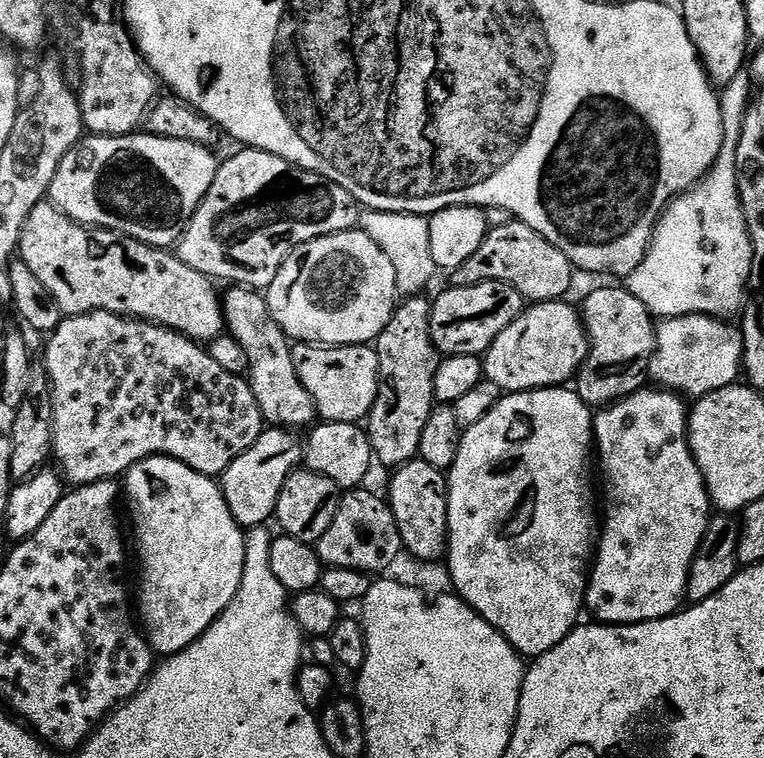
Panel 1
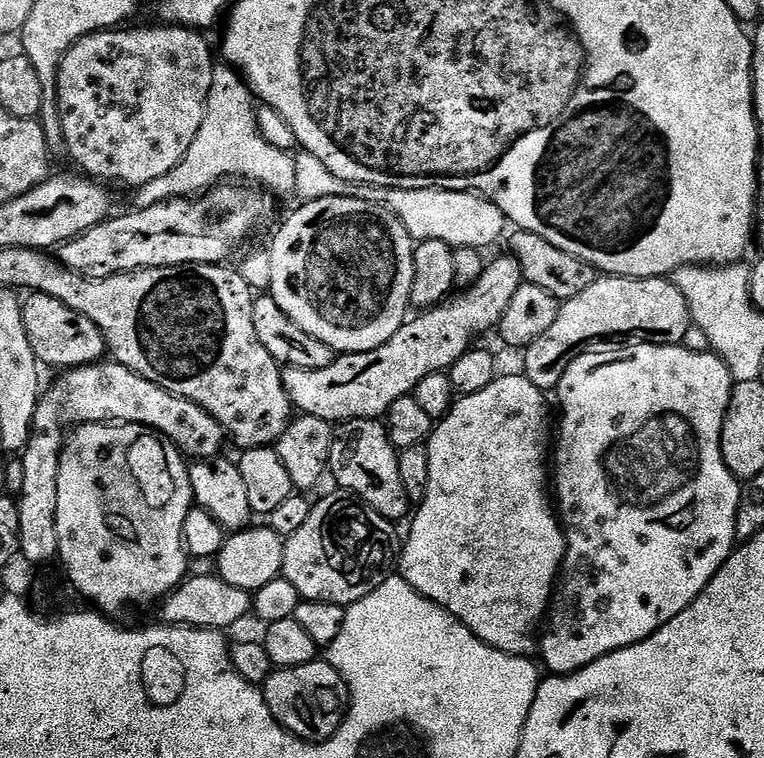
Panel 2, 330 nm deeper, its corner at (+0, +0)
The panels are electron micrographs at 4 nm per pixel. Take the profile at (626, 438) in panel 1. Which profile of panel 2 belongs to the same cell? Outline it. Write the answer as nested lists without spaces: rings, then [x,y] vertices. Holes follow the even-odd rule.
[[[629,343],[628,348],[609,347],[606,352],[591,352],[590,354],[582,354],[578,358],[574,358],[574,362],[570,362],[570,366],[566,370],[566,374],[562,374],[562,382],[558,389],[560,395],[560,441],[554,444],[554,504],[558,509],[558,519],[564,530],[564,567],[560,569],[560,575],[557,579],[550,605],[550,621],[552,620],[552,633],[549,636],[541,635],[538,640],[538,656],[544,659],[543,667],[549,673],[558,676],[568,676],[571,672],[582,670],[586,666],[590,666],[590,662],[594,662],[598,658],[602,658],[606,654],[616,652],[619,648],[625,648],[631,644],[642,642],[648,636],[652,636],[662,626],[669,624],[675,616],[682,614],[682,610],[686,610],[694,601],[704,592],[704,587],[712,581],[714,574],[718,574],[720,567],[727,562],[729,556],[732,555],[737,547],[736,538],[736,519],[738,518],[738,506],[740,505],[740,493],[742,491],[741,481],[736,479],[736,475],[732,473],[726,466],[726,462],[722,458],[722,426],[726,418],[726,410],[730,406],[730,398],[734,381],[730,370],[720,360],[720,357],[711,351],[695,352],[689,348],[685,348],[678,344],[634,344]]]

